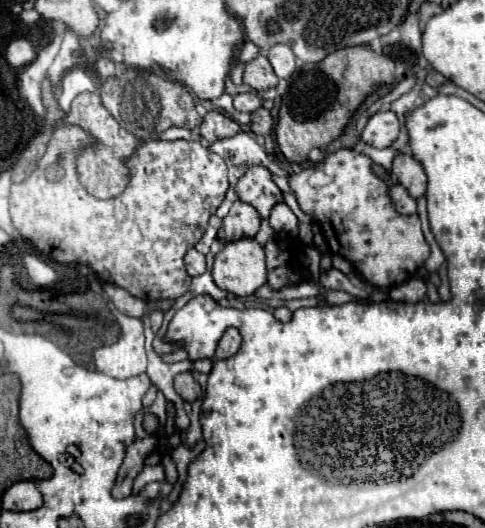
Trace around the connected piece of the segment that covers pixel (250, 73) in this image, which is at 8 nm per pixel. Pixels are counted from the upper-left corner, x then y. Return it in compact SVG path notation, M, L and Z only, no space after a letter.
M256 56L252 62L246 64L244 70L244 84L252 86L258 92L266 92L270 88L276 88L280 78L274 74L274 68L270 66L266 56Z

